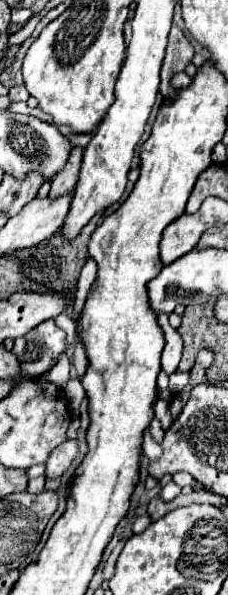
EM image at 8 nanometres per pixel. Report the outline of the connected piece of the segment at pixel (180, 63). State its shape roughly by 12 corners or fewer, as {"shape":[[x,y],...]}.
{"shape":[[183,30],[169,32],[167,54],[161,68],[163,98],[173,98],[177,88],[171,78],[183,72],[195,56]]}

